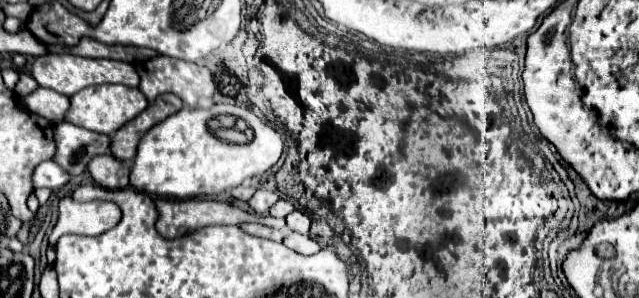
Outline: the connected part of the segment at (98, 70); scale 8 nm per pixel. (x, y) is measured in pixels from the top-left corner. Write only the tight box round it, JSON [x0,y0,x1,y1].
[32,53,140,97]

